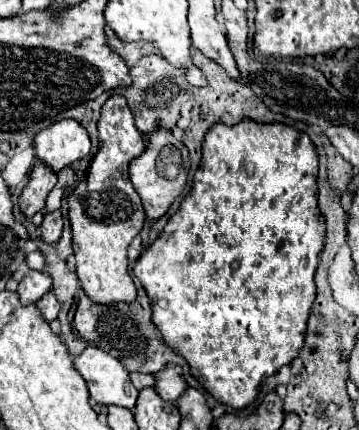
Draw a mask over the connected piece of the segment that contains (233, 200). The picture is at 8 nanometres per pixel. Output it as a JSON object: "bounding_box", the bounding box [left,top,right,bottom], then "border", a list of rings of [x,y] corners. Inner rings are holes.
{"bounding_box":[133,119,325,409],"border":[[[243,119],[237,125],[215,123],[205,135],[203,155],[201,155],[201,173],[195,173],[189,195],[183,199],[179,211],[169,217],[161,235],[147,247],[147,251],[137,259],[133,267],[135,275],[139,277],[141,285],[145,287],[151,299],[153,323],[157,325],[161,337],[167,341],[167,345],[175,353],[187,359],[191,373],[215,399],[235,409],[243,409],[251,405],[259,393],[259,385],[263,383],[263,379],[277,373],[283,365],[291,363],[303,345],[309,309],[317,295],[313,277],[319,265],[319,253],[323,251],[323,245],[325,245],[323,217],[317,205],[317,171],[319,171],[319,155],[307,133],[301,133],[283,123],[257,123],[253,119]]]}

